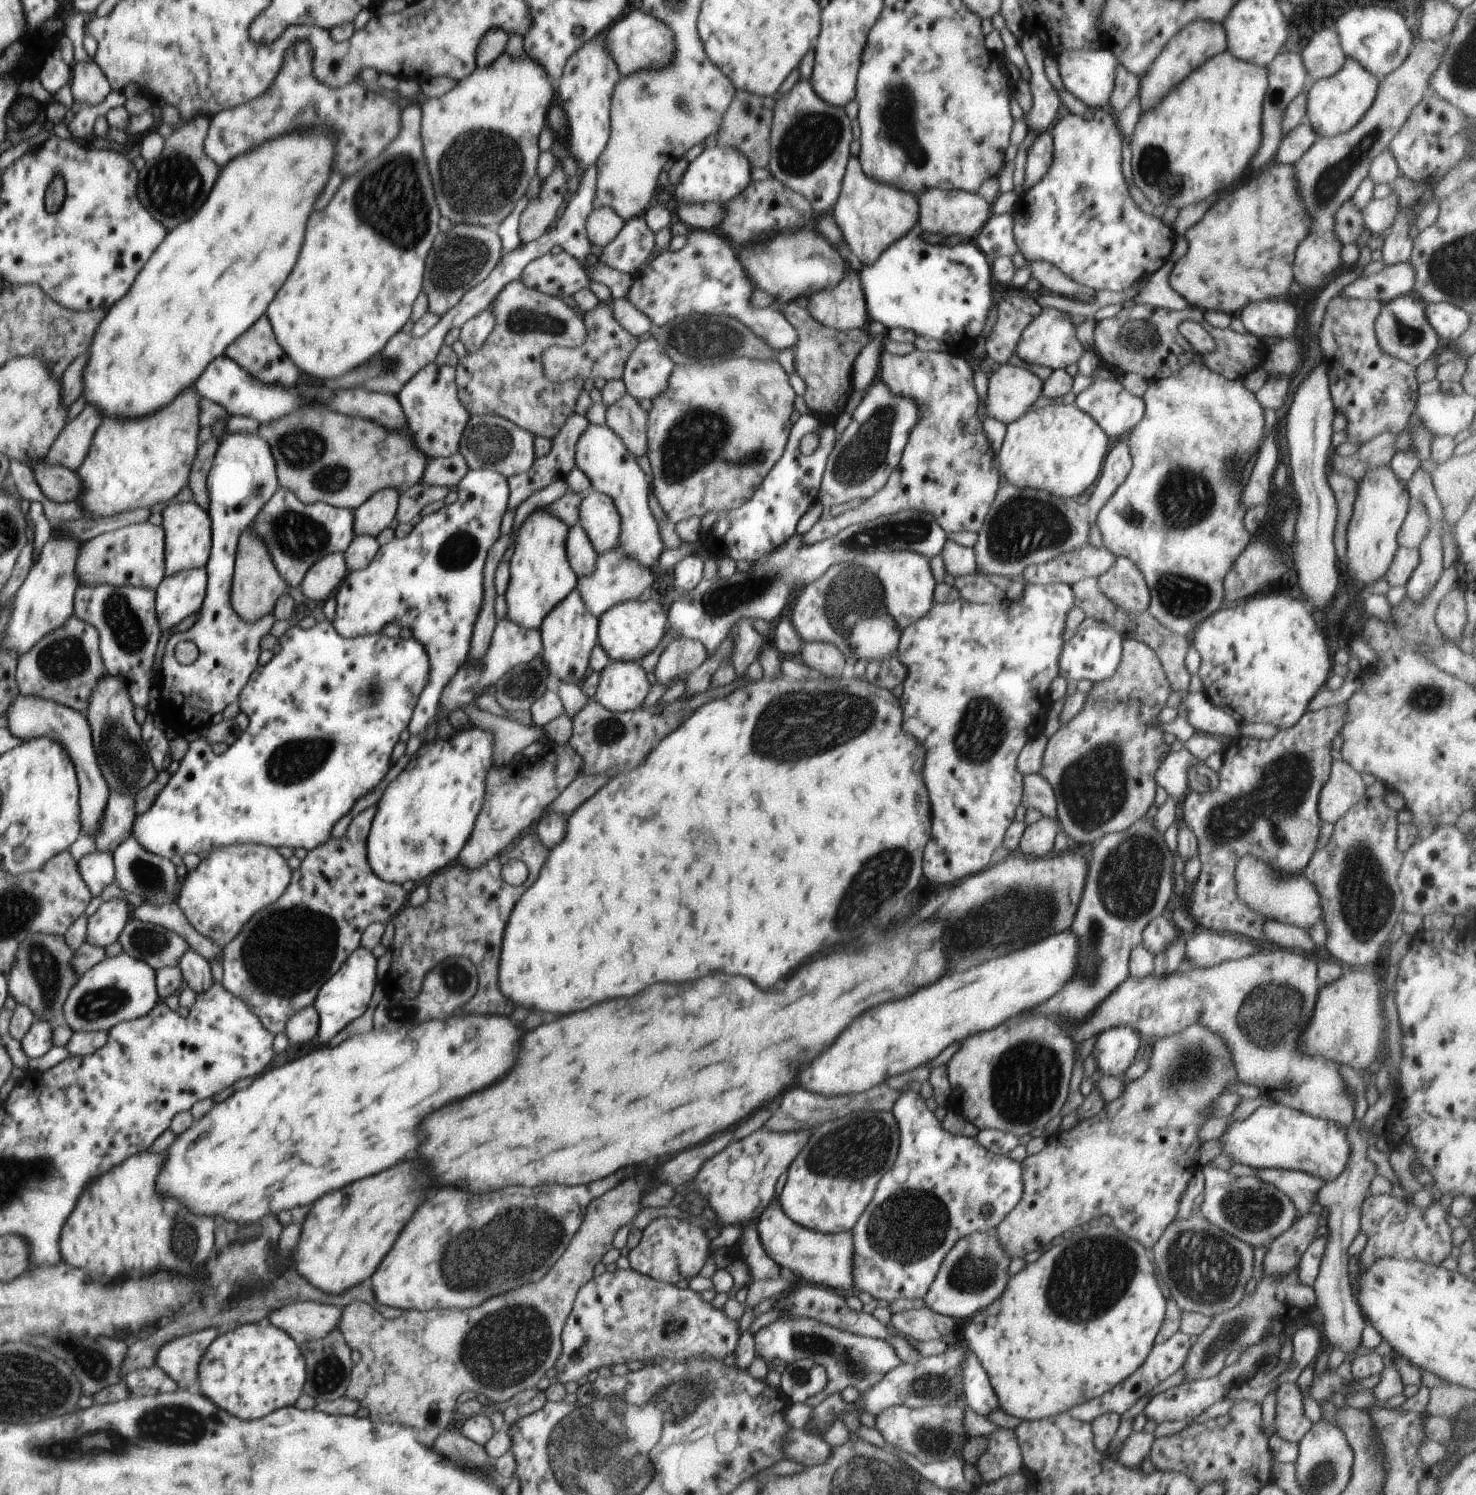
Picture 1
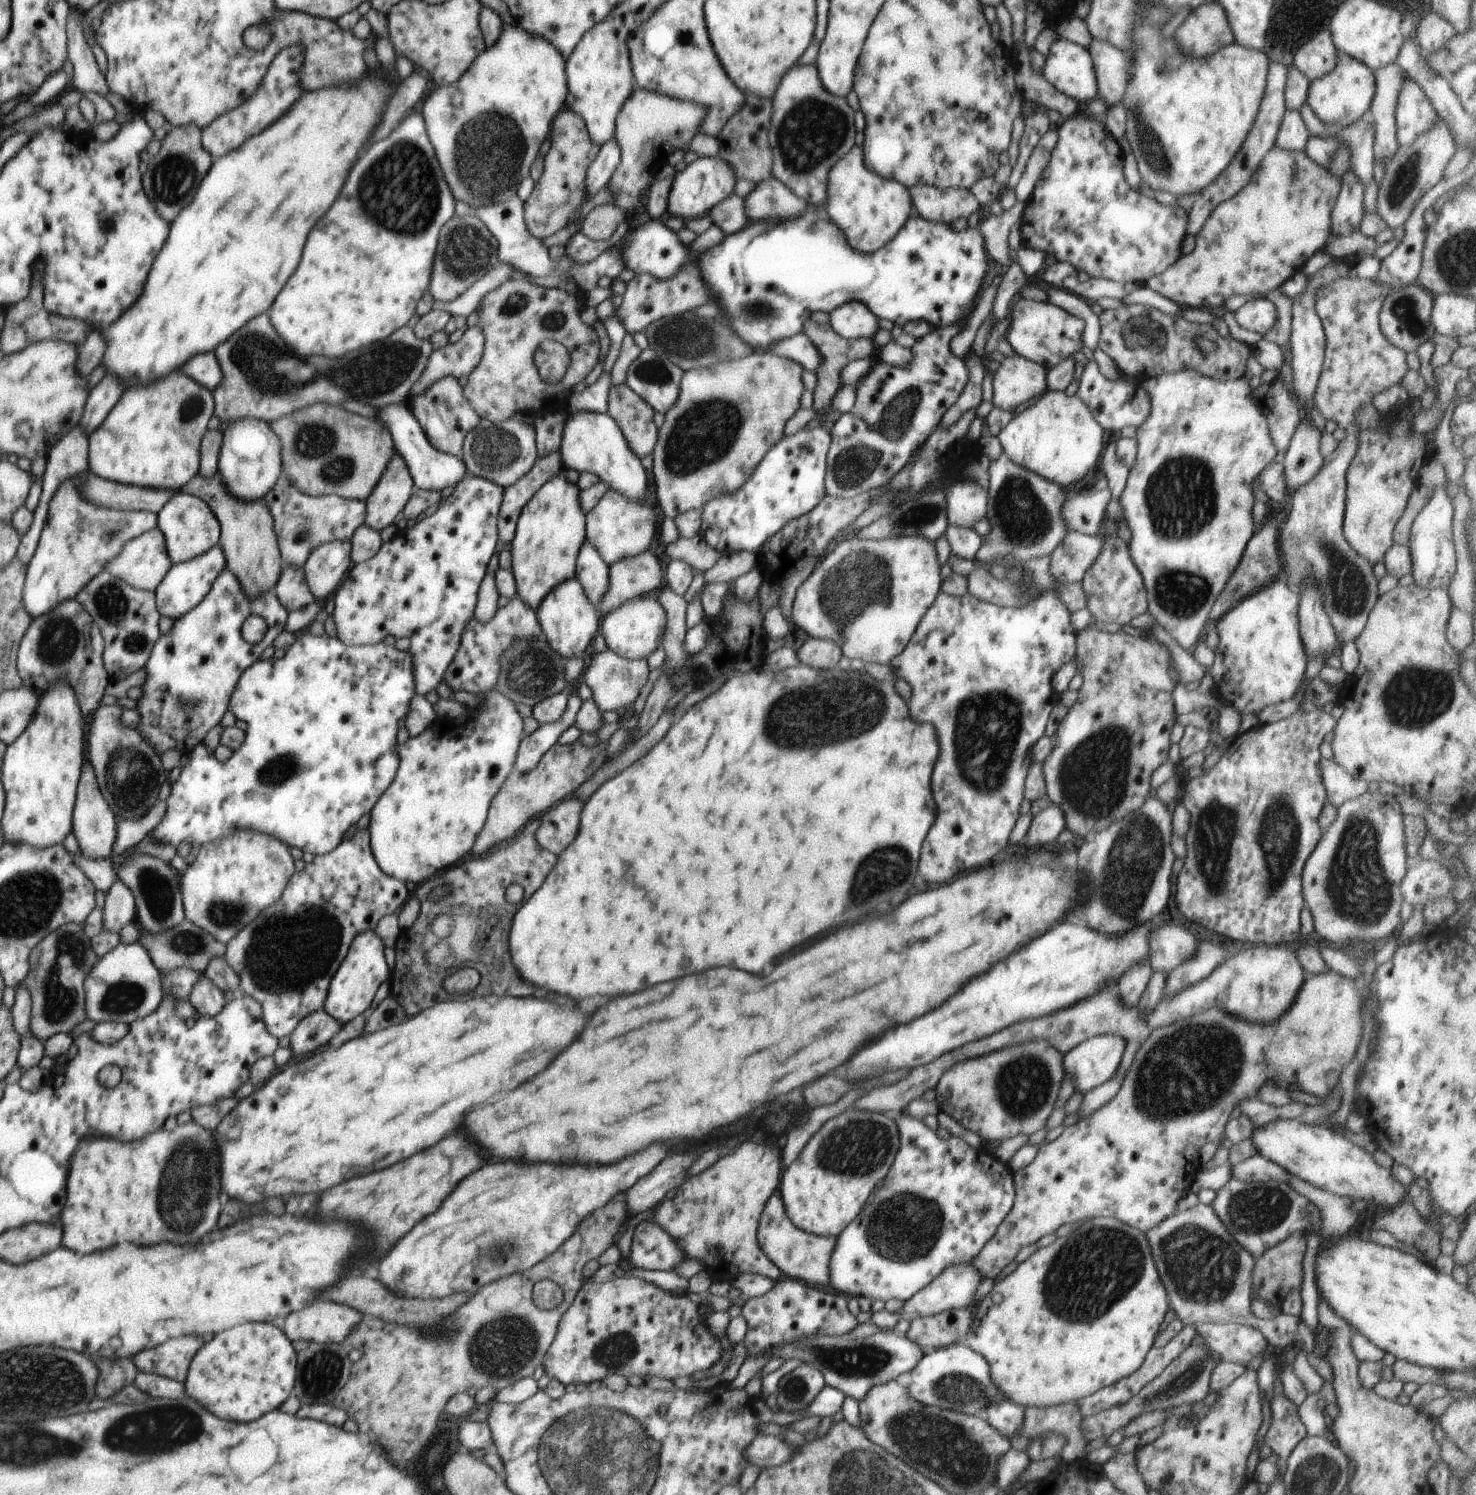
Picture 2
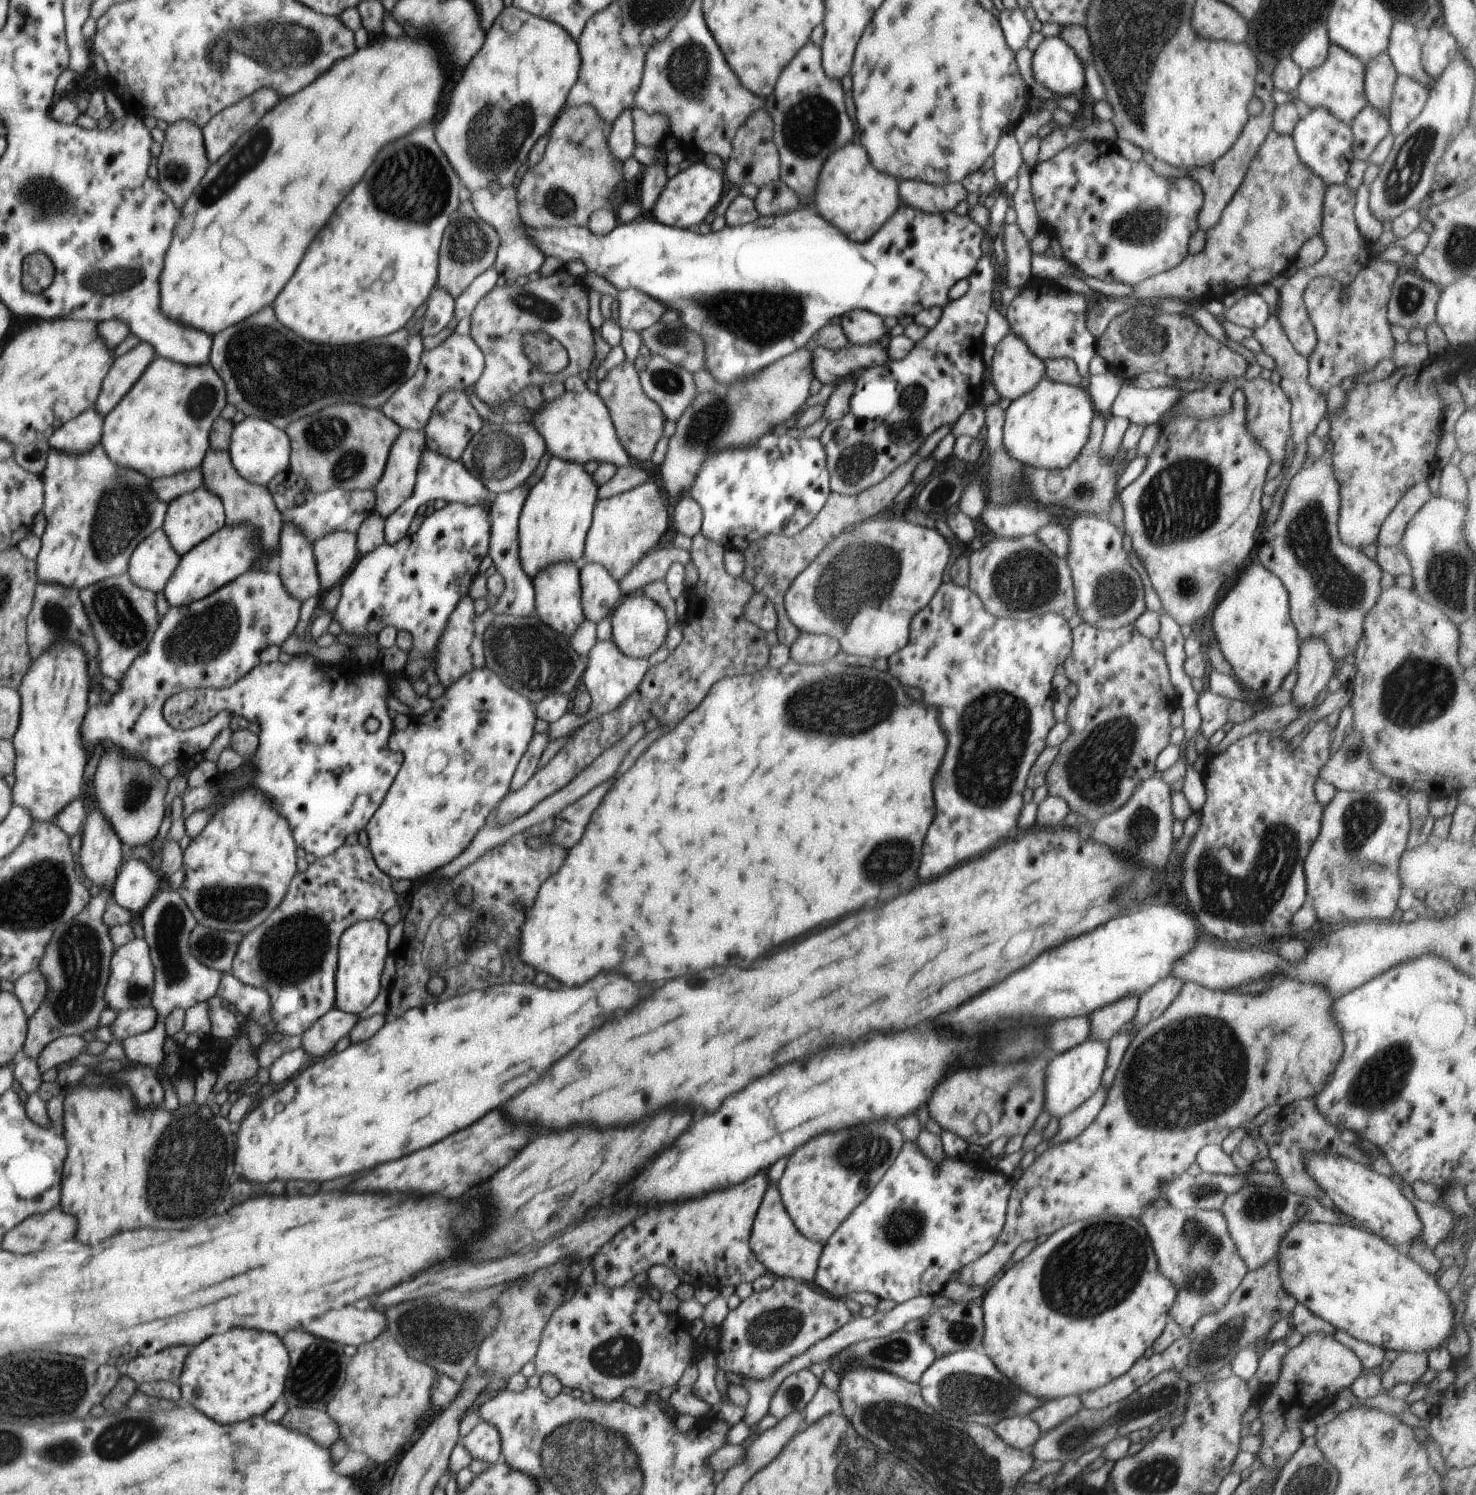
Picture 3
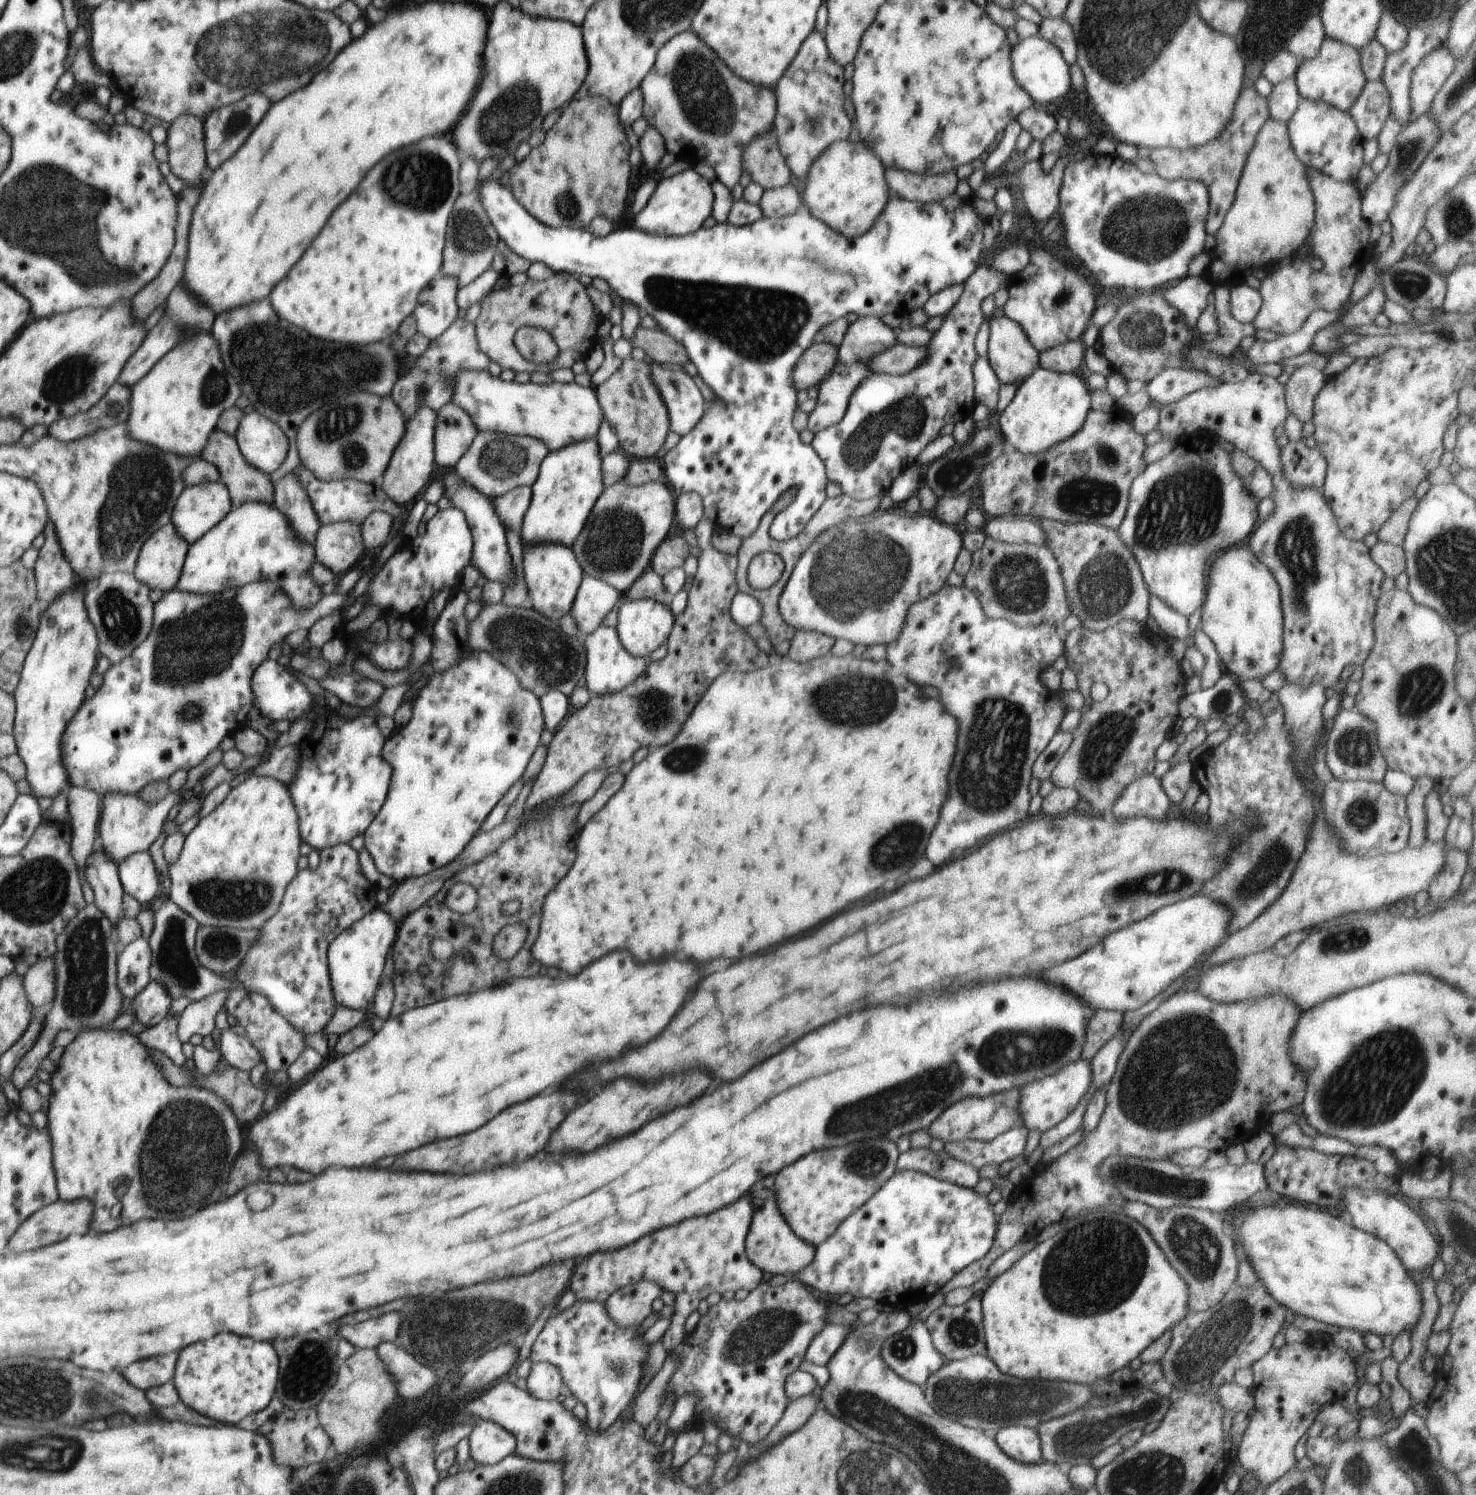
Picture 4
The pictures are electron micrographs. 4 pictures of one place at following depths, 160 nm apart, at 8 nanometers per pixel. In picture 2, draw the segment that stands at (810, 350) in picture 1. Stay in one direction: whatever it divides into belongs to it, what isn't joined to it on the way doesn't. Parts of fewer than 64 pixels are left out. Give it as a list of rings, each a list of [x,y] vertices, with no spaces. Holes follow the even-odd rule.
[[[812,320],[804,322],[804,331],[808,339],[814,344],[816,350],[820,352],[822,356],[822,364],[820,368],[816,370],[816,388],[814,389],[814,405],[813,410],[818,412],[826,410],[831,405],[834,396],[836,396],[839,388],[842,387],[842,382],[839,382],[839,374],[842,374],[842,370],[848,366],[848,364],[855,359],[866,358],[866,356],[872,356],[874,352],[873,338],[856,338],[846,339],[839,336],[830,324],[818,324]]]

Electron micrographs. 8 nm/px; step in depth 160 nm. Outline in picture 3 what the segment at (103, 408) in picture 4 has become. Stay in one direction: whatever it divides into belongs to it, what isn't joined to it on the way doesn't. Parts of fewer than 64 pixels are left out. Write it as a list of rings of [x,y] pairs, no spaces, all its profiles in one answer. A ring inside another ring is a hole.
[[[94,407],[85,411],[83,415],[70,420],[52,434],[49,440],[50,448],[72,456],[90,452],[99,444],[103,421],[104,417],[100,416]]]

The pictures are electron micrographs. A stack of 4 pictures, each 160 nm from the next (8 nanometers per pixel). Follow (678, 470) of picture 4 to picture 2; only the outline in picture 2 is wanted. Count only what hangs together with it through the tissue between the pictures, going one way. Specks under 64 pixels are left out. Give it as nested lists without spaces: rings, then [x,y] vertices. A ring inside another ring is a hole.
[[[808,208],[794,220],[782,222],[753,222],[739,232],[724,236],[720,244],[702,254],[692,254],[684,246],[676,232],[664,224],[664,220],[648,220],[638,228],[630,230],[622,240],[622,258],[624,269],[634,274],[650,274],[656,280],[672,278],[686,262],[698,260],[700,278],[708,284],[708,290],[716,298],[720,308],[722,304],[722,322],[728,324],[741,340],[753,347],[753,352],[767,353],[774,342],[794,336],[804,331],[804,322],[814,312],[832,312],[834,308],[858,300],[862,302],[876,318],[892,321],[898,328],[908,322],[924,320],[932,330],[967,322],[980,299],[983,291],[984,276],[988,272],[989,255],[986,253],[984,236],[976,228],[952,230],[950,225],[934,223],[912,214],[904,228],[880,250],[872,254],[862,254],[850,248],[844,232],[824,216],[822,208]],[[821,425],[814,429],[807,426],[792,436],[784,436],[778,444],[774,444],[752,476],[730,496],[712,498],[701,510],[701,533],[705,542],[720,554],[733,554],[734,552],[749,551],[760,552],[764,546],[782,528],[792,521],[811,512],[824,499],[824,478],[826,473],[826,460],[832,442],[829,426]]]

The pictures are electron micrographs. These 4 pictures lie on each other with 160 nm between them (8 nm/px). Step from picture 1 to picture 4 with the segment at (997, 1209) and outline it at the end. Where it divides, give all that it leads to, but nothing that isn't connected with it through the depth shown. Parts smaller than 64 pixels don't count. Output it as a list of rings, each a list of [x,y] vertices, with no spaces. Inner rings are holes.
[[[915,1170],[895,1172],[888,1182],[862,1208],[853,1212],[840,1226],[836,1229],[834,1234],[831,1234],[823,1243],[815,1247],[815,1255],[812,1262],[800,1272],[790,1275],[766,1275],[764,1280],[768,1280],[771,1285],[781,1285],[786,1281],[797,1280],[812,1286],[824,1294],[852,1294],[854,1299],[857,1298],[874,1298],[878,1304],[888,1304],[895,1308],[895,1310],[906,1310],[913,1304],[919,1302],[927,1302],[932,1296],[938,1293],[945,1284],[954,1278],[957,1272],[966,1268],[969,1264],[980,1260],[992,1246],[995,1239],[996,1220],[994,1219],[994,1212],[992,1207],[988,1204],[987,1196],[979,1196],[974,1192],[974,1189],[967,1189],[956,1186],[950,1182],[941,1181],[940,1179],[931,1177],[926,1173],[921,1173]]]

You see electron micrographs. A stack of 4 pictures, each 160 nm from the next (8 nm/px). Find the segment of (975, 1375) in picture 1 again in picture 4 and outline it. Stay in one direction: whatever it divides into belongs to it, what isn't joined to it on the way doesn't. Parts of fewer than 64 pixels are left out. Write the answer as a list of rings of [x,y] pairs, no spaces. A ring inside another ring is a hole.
[[[1012,1425],[993,1434],[996,1444],[1010,1457],[1025,1465],[1035,1465],[1044,1458],[1037,1431],[1030,1427]]]

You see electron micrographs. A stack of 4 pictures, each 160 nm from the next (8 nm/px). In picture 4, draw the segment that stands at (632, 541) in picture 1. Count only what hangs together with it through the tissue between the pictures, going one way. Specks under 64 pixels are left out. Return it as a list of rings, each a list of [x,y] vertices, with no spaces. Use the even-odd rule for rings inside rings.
[[[488,369],[482,372],[462,370],[456,376],[451,402],[472,418],[479,432],[502,432],[538,438],[546,444],[549,452],[580,440],[596,439],[604,418],[595,390],[591,387],[554,381],[548,384],[505,382],[498,376],[491,376]]]

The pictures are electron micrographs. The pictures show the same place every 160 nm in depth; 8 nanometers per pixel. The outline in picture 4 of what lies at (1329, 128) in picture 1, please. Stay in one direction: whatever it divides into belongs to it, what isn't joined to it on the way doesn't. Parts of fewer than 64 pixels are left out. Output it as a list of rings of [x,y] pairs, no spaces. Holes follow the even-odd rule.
[[[1328,37],[1322,42],[1318,56],[1299,64],[1293,80],[1301,99],[1322,100],[1341,112],[1349,112],[1352,109],[1367,84],[1361,68],[1360,51]]]

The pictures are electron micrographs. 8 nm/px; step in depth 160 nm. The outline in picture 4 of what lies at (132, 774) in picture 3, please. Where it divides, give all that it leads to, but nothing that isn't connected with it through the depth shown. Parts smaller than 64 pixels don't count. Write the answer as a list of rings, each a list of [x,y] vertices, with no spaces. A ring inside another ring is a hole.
[[[216,748],[216,752],[210,752],[208,756],[212,756],[212,760],[208,760],[208,764],[204,764],[204,768],[200,768],[200,764],[195,768],[188,770],[188,778],[186,783],[179,791],[169,790],[166,796],[156,804],[148,804],[139,794],[120,794],[120,792],[108,792],[101,798],[101,810],[98,829],[100,830],[100,840],[102,840],[103,850],[108,854],[110,860],[114,860],[119,864],[128,856],[138,852],[149,851],[150,846],[162,832],[162,824],[168,816],[168,812],[172,810],[172,806],[182,798],[186,791],[192,790],[196,784],[205,776],[207,772],[213,770],[222,762],[224,752]]]

